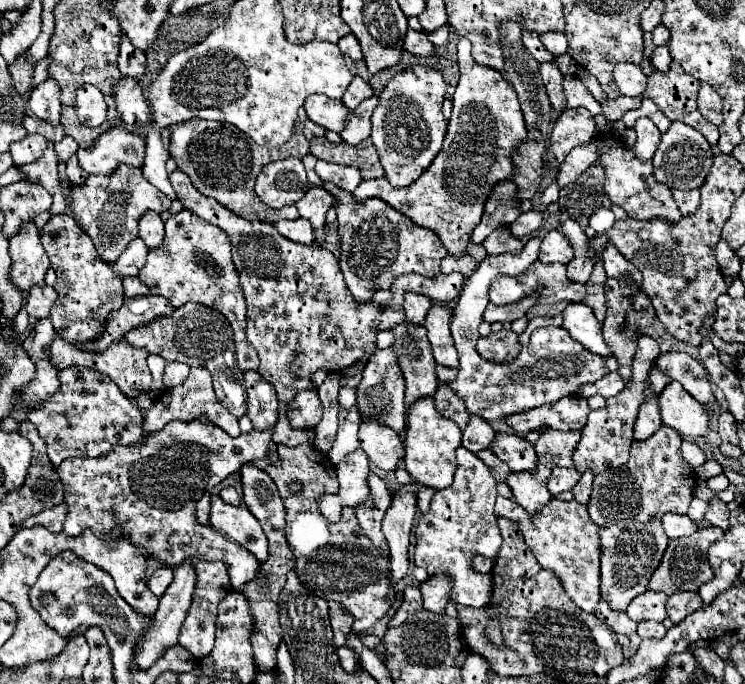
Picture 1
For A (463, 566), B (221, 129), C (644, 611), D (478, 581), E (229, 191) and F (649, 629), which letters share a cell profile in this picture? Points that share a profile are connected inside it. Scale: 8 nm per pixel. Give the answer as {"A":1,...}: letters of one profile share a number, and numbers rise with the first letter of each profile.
{"A":1,"B":2,"C":3,"D":1,"E":2,"F":4}

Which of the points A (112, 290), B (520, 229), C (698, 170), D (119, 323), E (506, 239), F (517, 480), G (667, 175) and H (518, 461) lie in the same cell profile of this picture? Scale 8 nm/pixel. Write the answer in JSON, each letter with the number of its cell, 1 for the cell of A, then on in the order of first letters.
{"A":1,"B":2,"C":3,"D":4,"E":5,"F":6,"G":3,"H":7}

